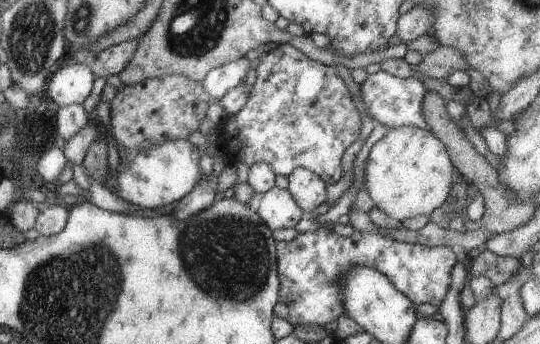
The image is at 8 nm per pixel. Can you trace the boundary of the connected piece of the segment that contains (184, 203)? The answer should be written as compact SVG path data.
M214 171L209 175L200 175L200 179L185 197L174 203L174 208L171 212L174 219L187 219L190 215L202 211L209 207L214 202L214 195L216 195L216 183L218 183L218 176Z

